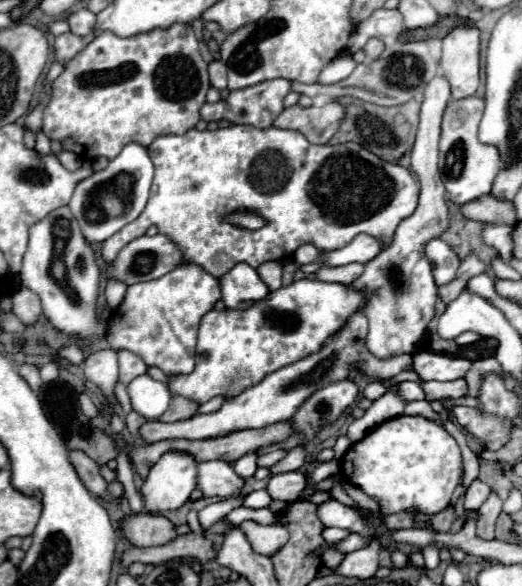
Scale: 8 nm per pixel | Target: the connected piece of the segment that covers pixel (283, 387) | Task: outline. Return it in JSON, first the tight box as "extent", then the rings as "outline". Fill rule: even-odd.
{"extent":[139,311,411,443],"outline":[[[361,311],[353,313],[349,321],[335,333],[331,335],[321,351],[311,353],[309,357],[303,357],[275,373],[269,373],[259,385],[249,387],[243,391],[239,397],[227,399],[223,407],[217,413],[211,415],[195,415],[185,421],[175,421],[175,423],[161,423],[161,421],[147,421],[145,425],[139,427],[139,435],[147,443],[157,443],[163,439],[209,439],[209,437],[221,437],[239,429],[261,429],[279,421],[287,421],[297,413],[297,409],[307,401],[317,389],[323,389],[329,383],[337,383],[349,377],[349,369],[353,369],[353,361],[365,361],[361,365],[361,373],[367,377],[377,377],[377,379],[391,379],[405,371],[405,367],[411,363],[409,355],[399,357],[399,365],[393,365],[393,359],[377,359],[373,357],[367,347],[365,347],[365,329],[367,321]]]}

